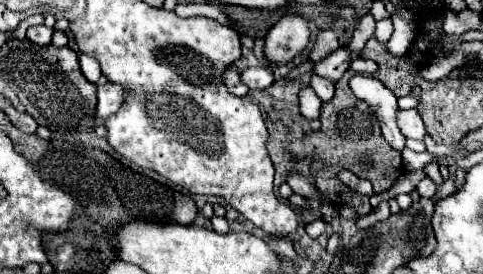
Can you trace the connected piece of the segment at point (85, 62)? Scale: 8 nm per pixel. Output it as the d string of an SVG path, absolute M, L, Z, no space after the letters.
M81 53L81 55L79 55L79 65L81 65L83 75L85 75L91 83L97 83L97 81L99 81L101 71L99 71L99 63L97 63L97 59L93 59L93 57Z

